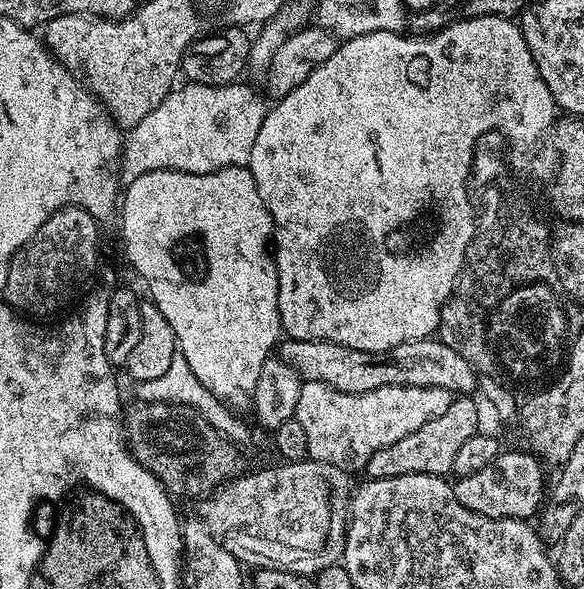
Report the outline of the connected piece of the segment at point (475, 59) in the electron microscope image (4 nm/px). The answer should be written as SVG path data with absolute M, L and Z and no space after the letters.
M482 16L481 18L467 18L461 22L451 22L441 30L435 30L432 34L423 36L407 36L403 33L394 32L370 32L370 36L358 36L341 41L337 45L334 56L326 60L326 64L318 64L294 92L279 99L275 104L267 107L262 128L258 128L258 137L254 140L254 149L250 152L250 160L247 170L254 176L254 184L258 184L258 196L266 204L266 208L272 214L272 236L274 243L274 257L276 260L276 275L278 276L278 312L280 313L280 328L288 338L298 340L310 340L311 342L333 342L342 344L346 348L358 348L362 352L386 352L386 348L394 348L398 344L413 342L419 338L430 338L437 333L440 324L440 309L438 300L448 294L448 289L452 287L452 274L456 274L456 266L460 266L461 255L464 251L465 242L468 241L469 231L472 230L472 214L469 214L467 198L463 194L463 178L467 174L469 150L477 134L488 127L497 126L507 131L511 139L516 142L526 142L529 139L537 139L547 135L553 129L558 118L558 107L554 96L550 96L550 88L546 88L546 80L538 72L534 64L534 56L530 56L530 48L526 48L526 40L522 36L519 25L512 18L499 18L498 16Z

